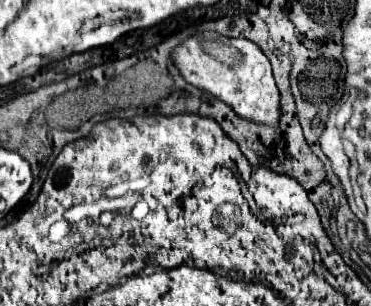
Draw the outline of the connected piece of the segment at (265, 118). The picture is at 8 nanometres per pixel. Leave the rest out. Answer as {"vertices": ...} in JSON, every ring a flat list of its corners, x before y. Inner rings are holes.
{"vertices":[[199,33,173,51,173,61,191,85,217,95,239,117,279,129,281,93,277,89,271,63,257,43,241,37,229,39,219,33]]}

